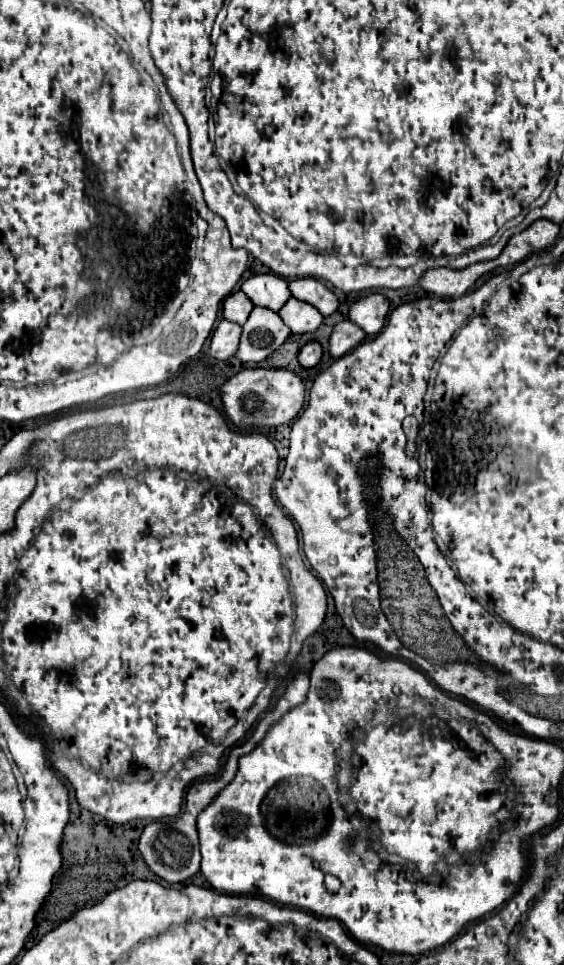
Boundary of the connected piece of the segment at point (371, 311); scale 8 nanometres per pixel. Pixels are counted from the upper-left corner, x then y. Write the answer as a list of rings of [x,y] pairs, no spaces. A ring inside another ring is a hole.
[[[370,294],[350,306],[348,320],[360,326],[368,336],[374,336],[384,328],[388,310],[390,304],[382,294]]]

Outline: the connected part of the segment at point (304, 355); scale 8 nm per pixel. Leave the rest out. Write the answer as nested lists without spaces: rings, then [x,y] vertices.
[[[308,342],[308,344],[300,350],[298,362],[300,362],[300,366],[304,366],[304,368],[312,368],[312,366],[318,364],[320,356],[322,356],[320,344],[318,344],[318,342]]]

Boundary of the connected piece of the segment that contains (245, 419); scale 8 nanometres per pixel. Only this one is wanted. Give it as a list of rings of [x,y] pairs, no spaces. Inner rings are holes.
[[[244,368],[222,384],[220,398],[224,416],[240,430],[254,432],[294,420],[304,406],[304,384],[294,372],[282,368]]]

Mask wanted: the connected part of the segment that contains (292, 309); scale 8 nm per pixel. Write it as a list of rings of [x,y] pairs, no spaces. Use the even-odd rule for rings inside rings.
[[[290,298],[280,310],[278,314],[282,316],[284,324],[288,324],[288,328],[292,330],[292,334],[304,334],[304,332],[312,332],[322,324],[322,314],[306,304],[300,302],[296,298]]]

